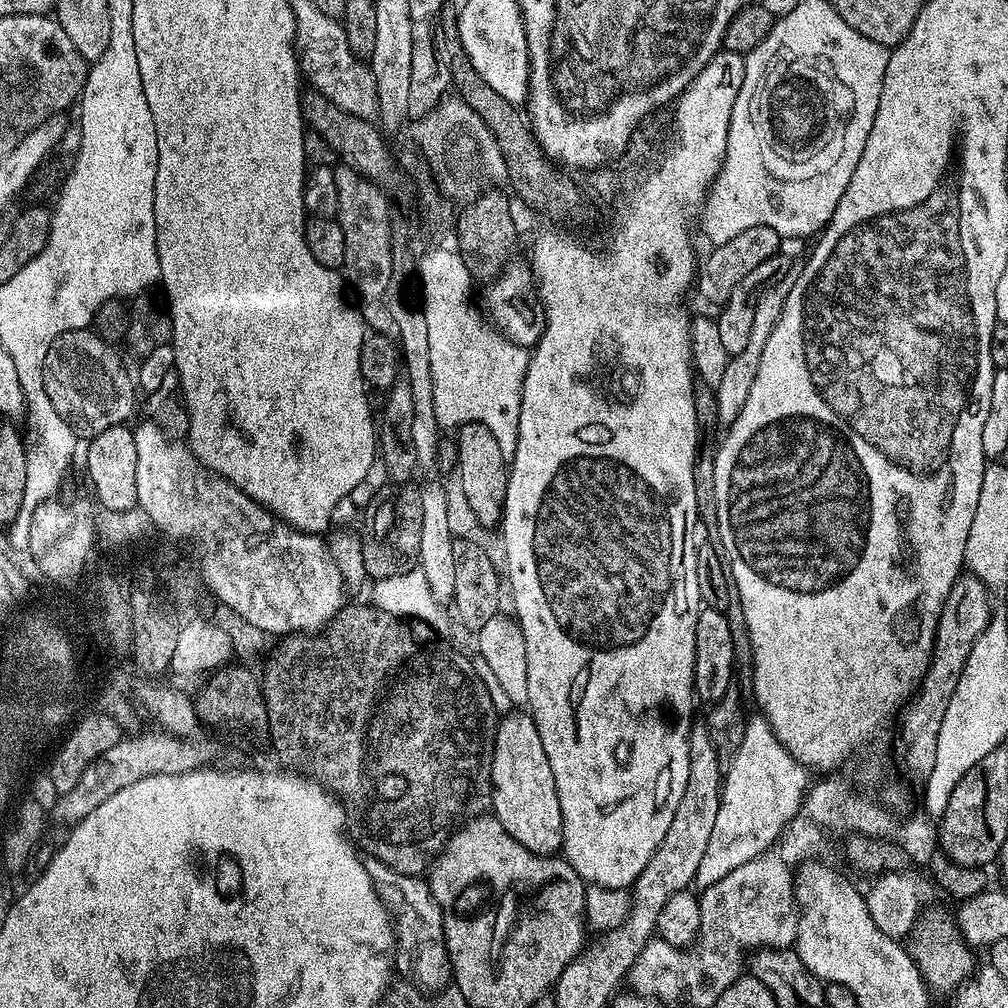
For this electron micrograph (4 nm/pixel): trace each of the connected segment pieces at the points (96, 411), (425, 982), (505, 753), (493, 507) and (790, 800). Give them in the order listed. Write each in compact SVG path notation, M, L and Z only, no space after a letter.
M88 328L70 330L54 338L50 350L46 350L46 362L42 362L42 382L46 385L46 394L50 394L54 410L62 414L62 418L71 426L77 437L91 438L102 434L102 430L110 430L110 426L131 421L132 411L138 408L138 388L134 383L133 373L130 368L128 372L127 366L120 361L116 351L117 349L107 340L103 340L95 330Z
M368 858L364 860L364 865L372 883L376 886L380 900L392 913L398 945L398 951L394 956L395 967L412 976L413 982L420 987L417 989L425 993L435 994L449 987L452 980L452 963L448 961L448 951L444 941L444 919L442 910L433 898L427 883L419 876L398 874L380 860Z
M513 710L508 715L499 717L496 726L496 739L492 741L492 806L490 812L491 815L498 818L498 822L502 822L506 834L510 834L510 838L522 842L522 846L526 846L526 850L539 856L554 856L561 851L564 842L564 823L558 802L558 790L554 786L554 770L550 770L550 758L546 758L546 750L542 750L542 738L538 738L538 726L532 721L531 715L527 711Z
M463 424L454 436L456 446L455 475L460 477L462 491L470 504L471 510L477 515L478 522L486 530L501 523L504 514L504 499L508 485L509 461L506 459L506 449L498 446L494 434L481 424Z
M763 715L749 719L744 725L742 734L742 746L730 757L729 766L722 776L720 790L720 805L718 806L718 818L714 818L714 831L710 834L710 842L706 842L706 854L702 854L702 862L698 862L698 870L694 881L697 889L703 890L714 886L714 882L722 882L726 874L732 870L738 870L738 866L745 865L754 858L758 858L766 849L772 847L780 839L780 833L800 809L806 799L806 793L810 787L809 769L800 764L782 746L780 739L772 733L772 728Z

